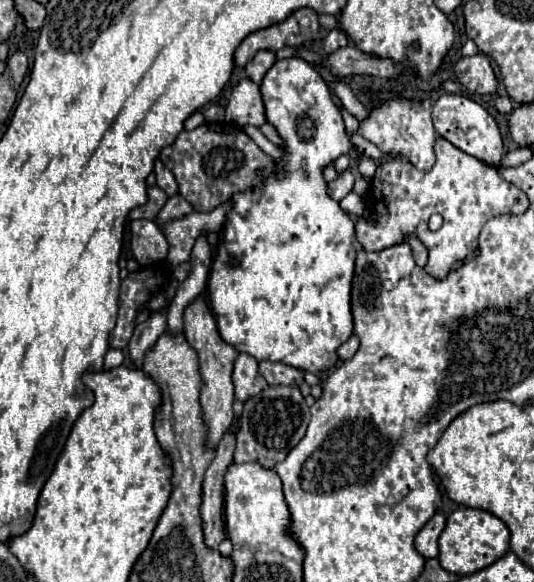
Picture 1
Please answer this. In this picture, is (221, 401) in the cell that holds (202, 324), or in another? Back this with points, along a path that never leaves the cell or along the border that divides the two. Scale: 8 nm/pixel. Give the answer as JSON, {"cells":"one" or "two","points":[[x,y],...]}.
{"cells":"one","points":[[202,332],[211,339],[212,372],[223,398]]}

